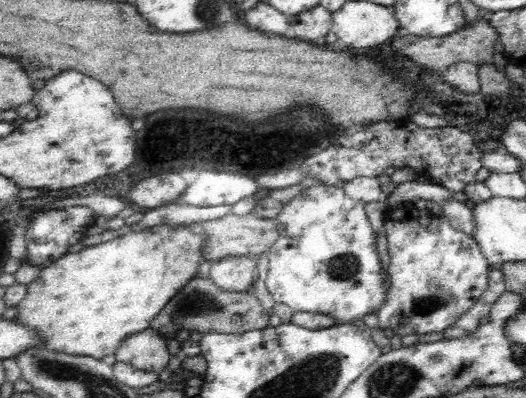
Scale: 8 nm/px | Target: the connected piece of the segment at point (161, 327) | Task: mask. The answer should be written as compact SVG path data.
M196 274L173 296L163 310L151 320L151 329L155 330L164 339L174 338L182 329L190 331L197 329L203 335L209 332L223 334L243 334L251 330L260 330L269 326L269 314L261 302L252 294L247 298L224 291L219 288L208 276L201 278Z

